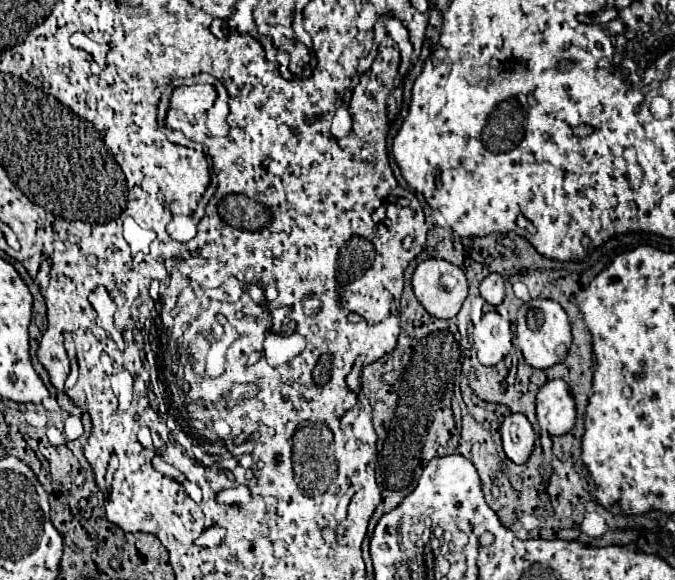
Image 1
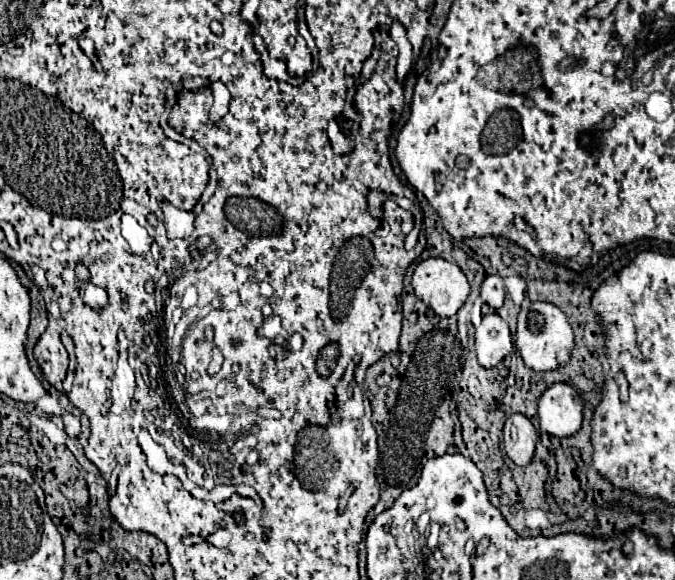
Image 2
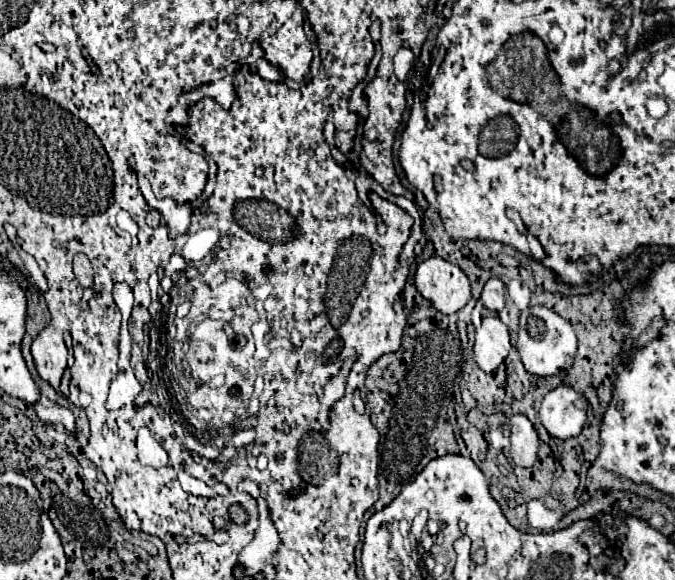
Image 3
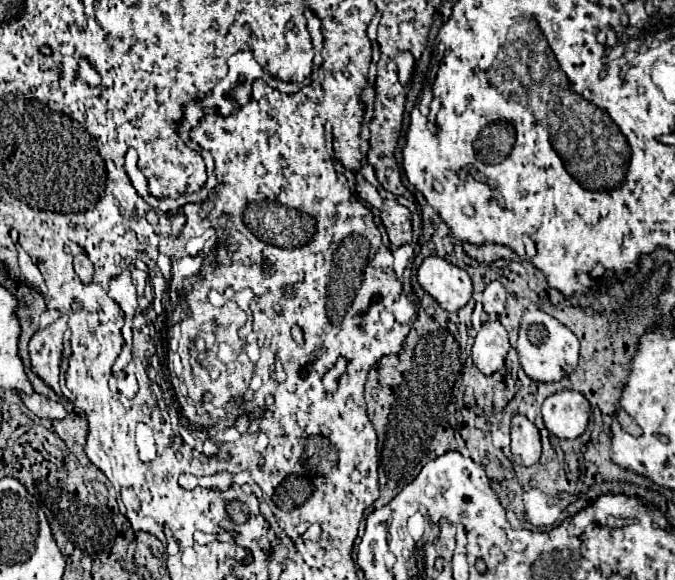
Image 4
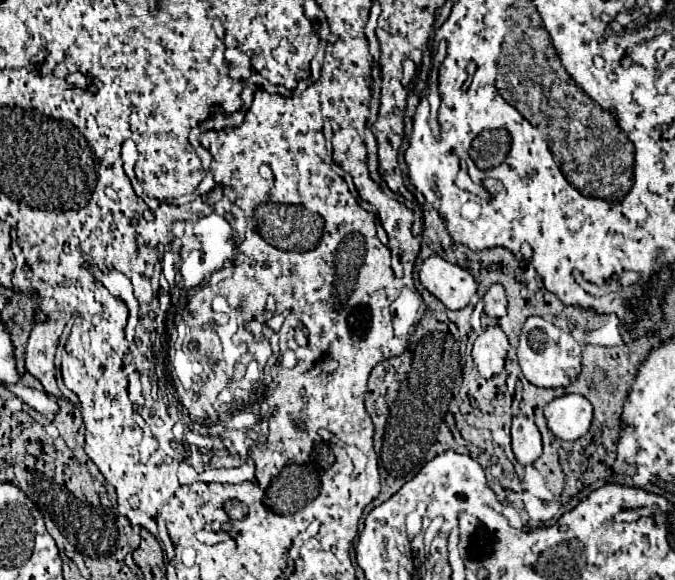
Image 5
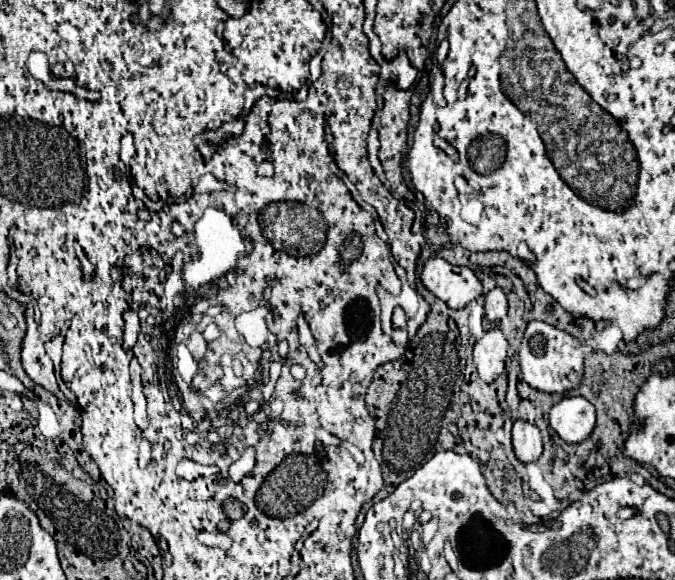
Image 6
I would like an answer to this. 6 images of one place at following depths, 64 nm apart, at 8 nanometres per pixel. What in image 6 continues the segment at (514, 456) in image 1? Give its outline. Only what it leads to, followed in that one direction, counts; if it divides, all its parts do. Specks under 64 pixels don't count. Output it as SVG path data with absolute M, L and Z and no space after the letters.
M516 420L512 426L512 446L520 462L536 462L542 454L542 434L534 424Z

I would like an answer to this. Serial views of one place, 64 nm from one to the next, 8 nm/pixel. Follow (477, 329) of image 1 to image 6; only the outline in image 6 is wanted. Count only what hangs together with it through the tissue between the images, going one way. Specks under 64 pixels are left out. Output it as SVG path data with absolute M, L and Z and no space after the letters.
M498 328L488 330L480 340L476 340L474 364L484 382L492 382L504 372L506 352L508 352L508 340Z

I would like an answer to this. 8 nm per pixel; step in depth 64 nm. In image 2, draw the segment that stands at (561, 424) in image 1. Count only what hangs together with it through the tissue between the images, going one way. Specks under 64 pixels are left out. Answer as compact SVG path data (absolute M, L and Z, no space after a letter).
M564 382L552 384L538 400L540 430L550 436L572 436L582 424L582 400L572 386Z

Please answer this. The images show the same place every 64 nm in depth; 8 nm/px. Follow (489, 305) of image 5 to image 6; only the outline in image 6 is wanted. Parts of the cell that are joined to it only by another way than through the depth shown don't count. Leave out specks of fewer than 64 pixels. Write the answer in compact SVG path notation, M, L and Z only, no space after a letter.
M492 288L486 294L486 304L484 304L484 312L486 318L490 322L500 322L506 316L508 310L508 302L506 302L506 294L502 292L502 288Z

